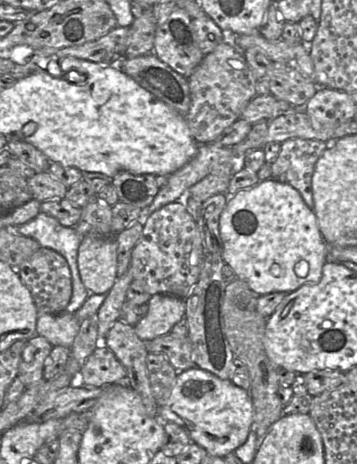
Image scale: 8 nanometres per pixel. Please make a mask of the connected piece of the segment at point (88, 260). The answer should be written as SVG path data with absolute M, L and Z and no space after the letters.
M87 234L77 256L81 280L90 294L106 295L117 278L117 244L112 236Z

